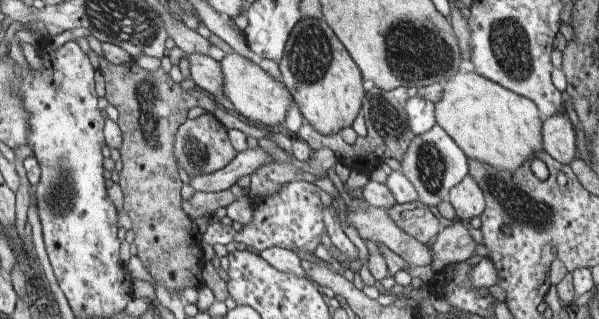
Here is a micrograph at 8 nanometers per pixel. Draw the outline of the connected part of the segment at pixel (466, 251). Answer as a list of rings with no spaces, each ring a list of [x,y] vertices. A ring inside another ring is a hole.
[[[456,218],[437,234],[432,244],[434,272],[442,272],[448,265],[466,261],[475,254],[478,243],[472,239],[469,229],[468,224]]]

